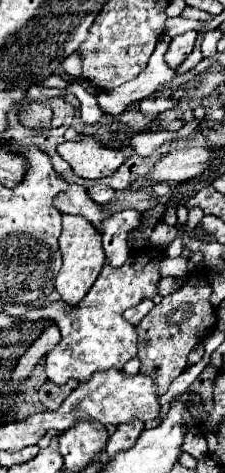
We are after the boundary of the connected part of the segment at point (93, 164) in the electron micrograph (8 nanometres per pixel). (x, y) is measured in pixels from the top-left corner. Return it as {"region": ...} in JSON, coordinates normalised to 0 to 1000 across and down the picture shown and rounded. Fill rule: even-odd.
{"region":[[[378,290],[351,302],[271,302],[253,323],[316,349],[324,366],[369,378],[458,378],[502,370],[556,340],[538,315],[449,307],[413,290]]]}

